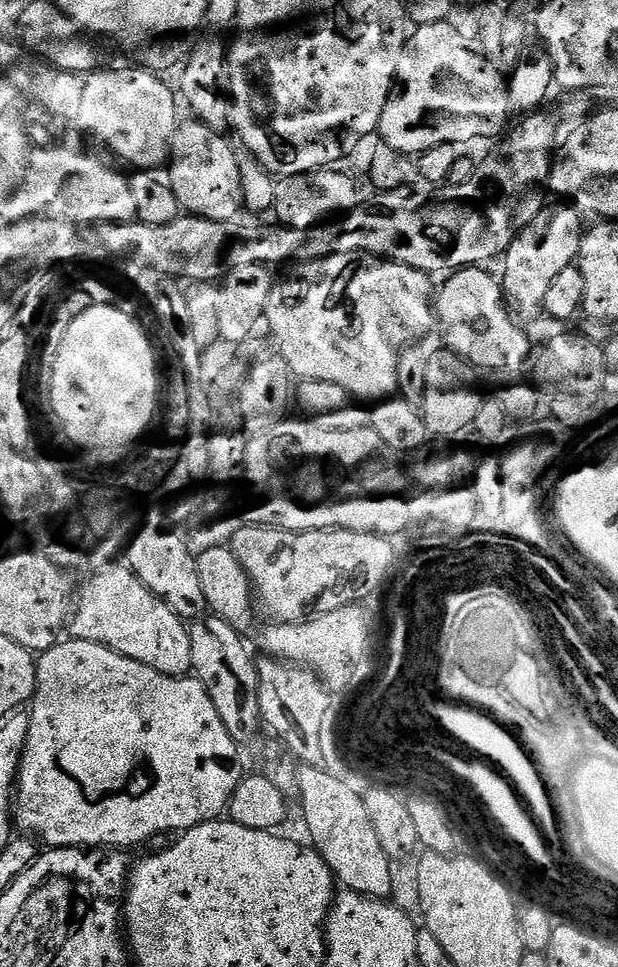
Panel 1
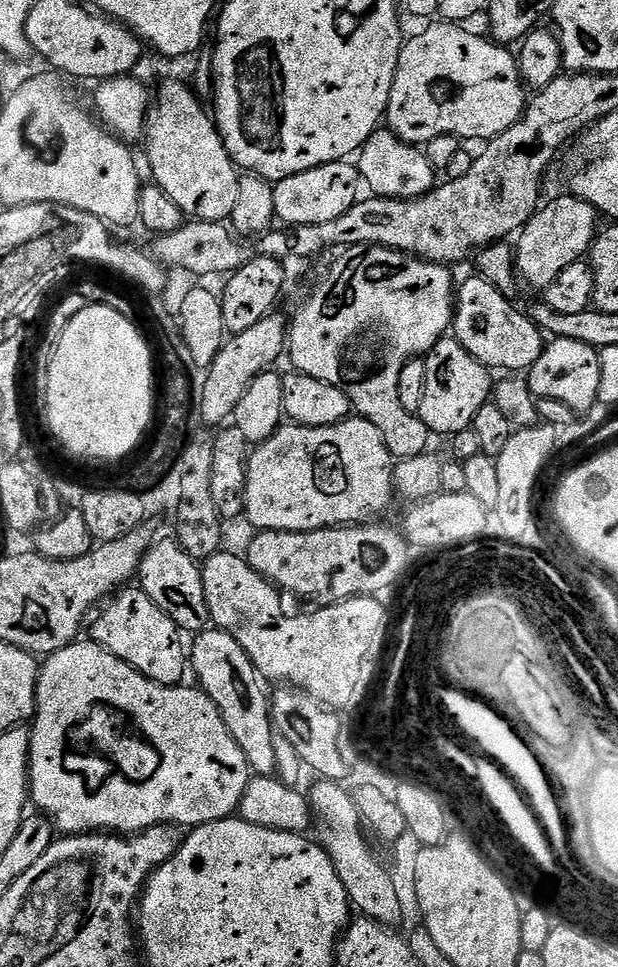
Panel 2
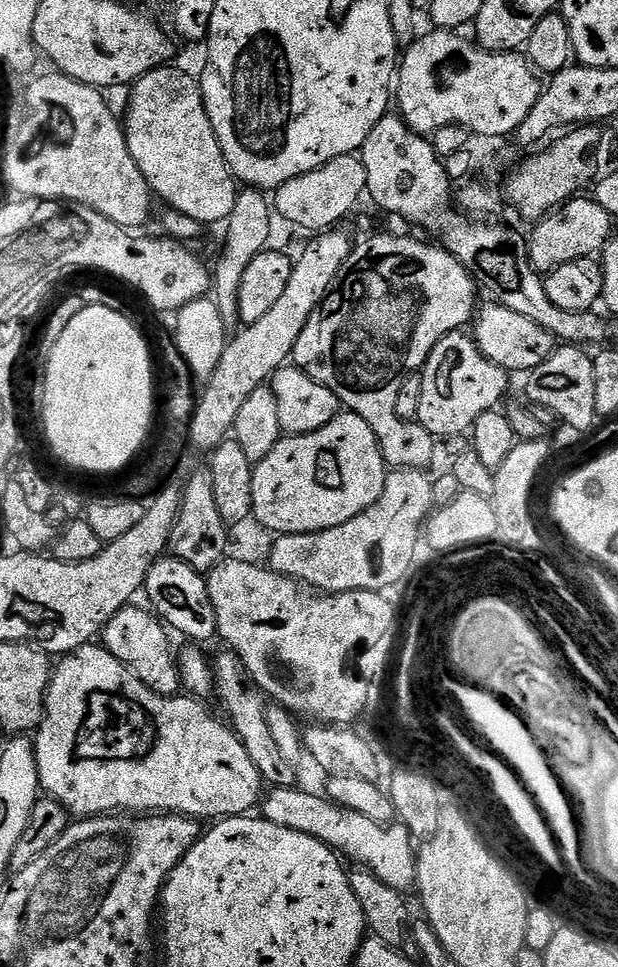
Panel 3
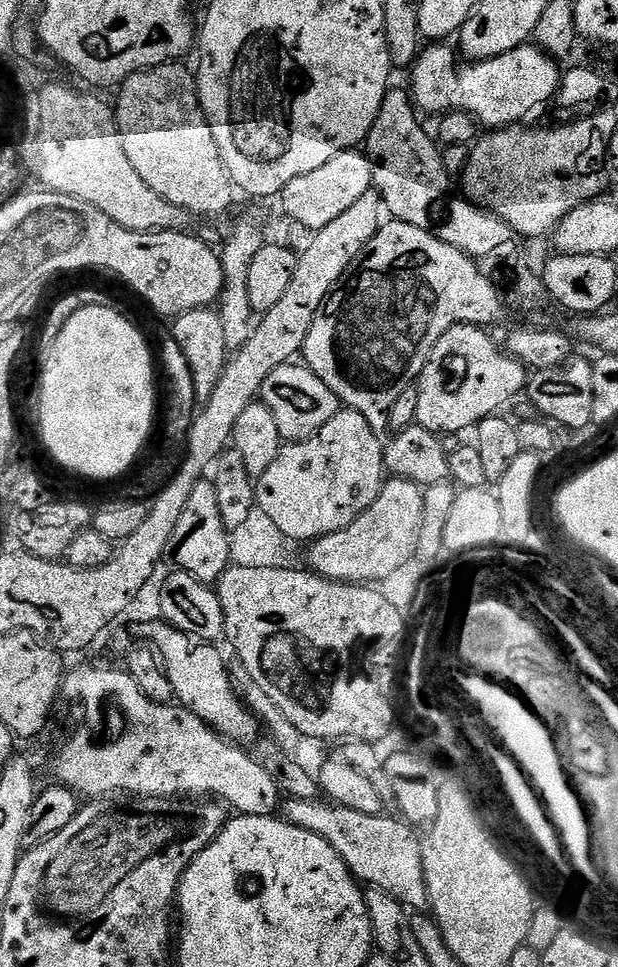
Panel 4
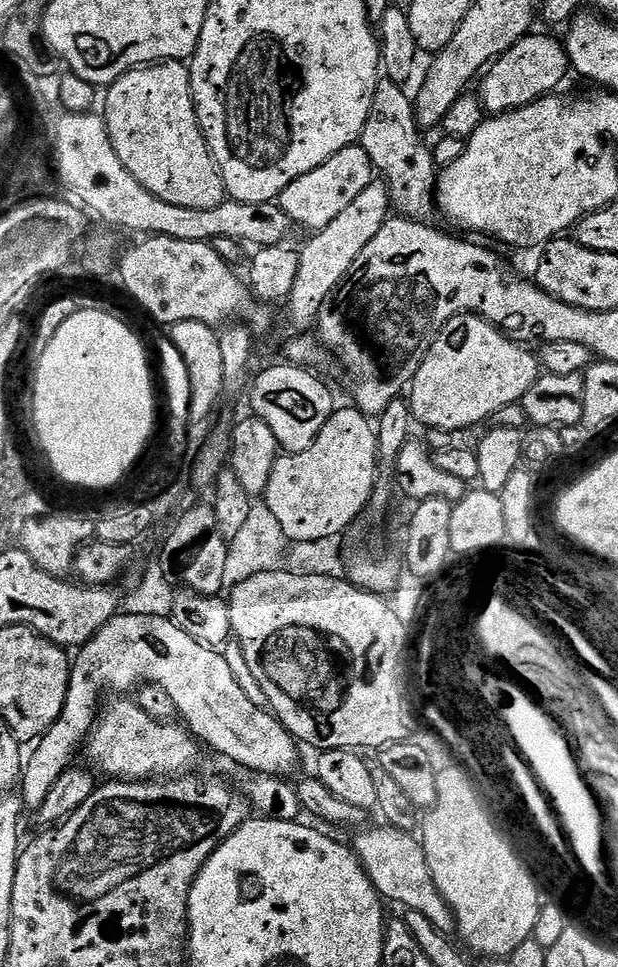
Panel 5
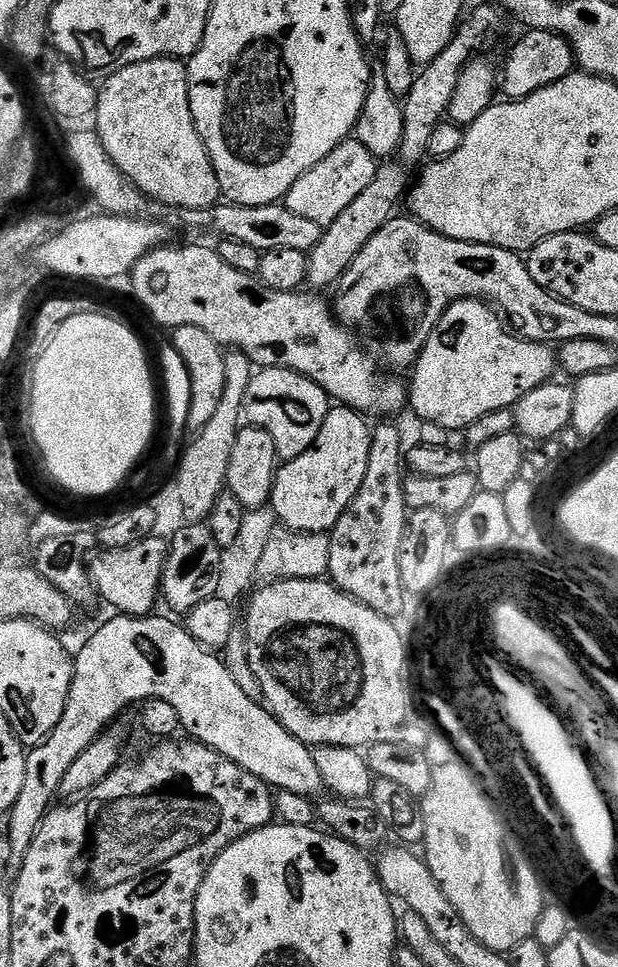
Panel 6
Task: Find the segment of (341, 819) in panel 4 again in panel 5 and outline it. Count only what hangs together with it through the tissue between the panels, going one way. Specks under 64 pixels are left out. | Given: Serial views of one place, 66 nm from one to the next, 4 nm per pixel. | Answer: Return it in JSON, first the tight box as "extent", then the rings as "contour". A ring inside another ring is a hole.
{"extent":[354,826,456,934],"contour":[[[389,826],[372,827],[357,831],[360,833],[356,836],[354,851],[370,882],[376,887],[376,893],[385,901],[393,900],[394,903],[401,904],[401,909],[424,915],[434,925],[434,930],[445,934],[455,933],[456,916],[446,898],[442,898],[430,874],[423,843],[417,837],[415,840],[412,832],[403,832]]]}

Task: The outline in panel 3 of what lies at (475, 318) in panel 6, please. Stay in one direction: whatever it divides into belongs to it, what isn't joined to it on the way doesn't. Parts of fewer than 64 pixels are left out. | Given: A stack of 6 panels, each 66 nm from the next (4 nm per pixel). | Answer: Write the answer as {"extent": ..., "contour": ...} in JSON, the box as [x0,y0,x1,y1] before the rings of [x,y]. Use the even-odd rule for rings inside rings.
{"extent":[416,332,509,438],"contour":[[[452,332],[434,346],[422,369],[422,402],[416,420],[437,438],[471,433],[482,414],[493,411],[508,392],[509,373],[482,354],[471,335]]]}

